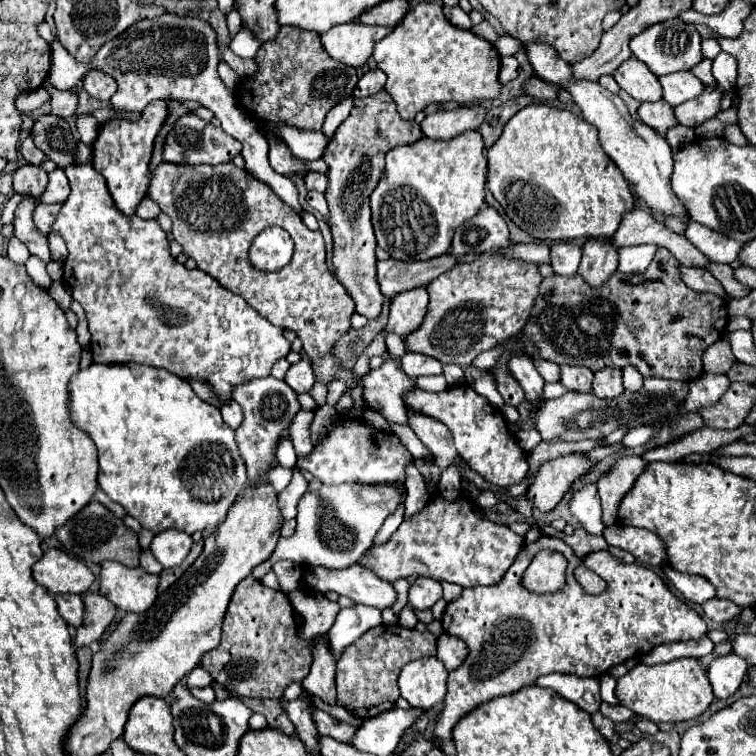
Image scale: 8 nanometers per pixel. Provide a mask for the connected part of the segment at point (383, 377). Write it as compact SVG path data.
M385 359L379 369L371 369L363 379L363 401L367 409L377 411L389 423L407 425L407 409L401 395L413 387L415 381L397 369L393 359Z

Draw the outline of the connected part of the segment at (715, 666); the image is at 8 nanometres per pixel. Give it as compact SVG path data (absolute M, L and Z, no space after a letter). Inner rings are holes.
M735 653L717 657L707 669L709 683L713 687L715 697L717 699L731 697L739 689L745 671L747 671L747 663L741 657L737 657Z

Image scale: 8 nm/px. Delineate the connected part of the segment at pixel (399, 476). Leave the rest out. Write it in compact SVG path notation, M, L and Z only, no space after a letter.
M339 417L333 425L331 435L323 445L315 447L309 457L297 461L297 467L307 469L313 477L325 485L339 483L383 483L383 481L405 481L405 465L411 461L411 453L399 443L397 437L389 439L385 433L373 429L365 421L349 421Z

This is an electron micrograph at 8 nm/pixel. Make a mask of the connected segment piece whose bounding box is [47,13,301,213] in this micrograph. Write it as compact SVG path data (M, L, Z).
M161 15L153 19L141 19L137 25L131 25L121 37L115 37L107 41L91 63L77 63L67 49L55 41L51 45L51 71L47 77L47 83L53 85L59 91L69 91L77 87L79 81L89 71L103 71L109 73L119 89L111 97L111 103L119 111L133 111L141 113L151 101L157 99L175 99L175 101L197 101L199 105L211 109L215 117L221 121L223 131L235 137L243 145L243 159L245 159L245 171L249 171L259 181L271 185L271 189L297 213L301 213L301 205L297 199L297 187L291 183L289 177L279 175L269 165L269 143L265 139L263 129L259 129L257 121L249 117L239 103L235 101L233 93L225 87L217 73L219 65L219 49L215 53L217 35L211 29L207 21L195 19L195 17L179 17L179 15Z

